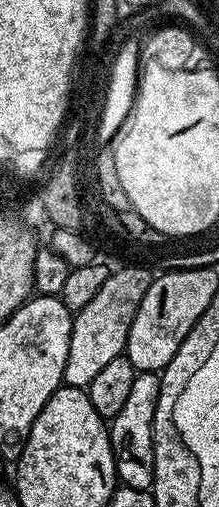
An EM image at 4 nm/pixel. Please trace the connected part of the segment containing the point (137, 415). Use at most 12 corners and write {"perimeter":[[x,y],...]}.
{"perimeter":[[135,374],[109,420],[114,474],[154,485],[154,424],[162,380]]}

